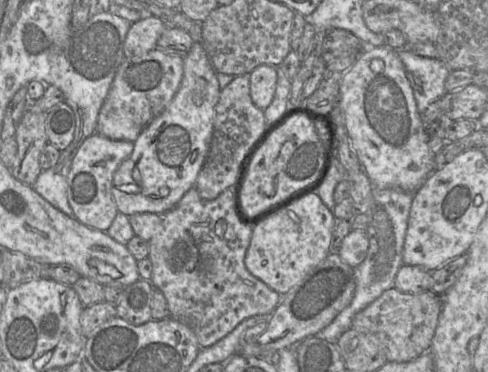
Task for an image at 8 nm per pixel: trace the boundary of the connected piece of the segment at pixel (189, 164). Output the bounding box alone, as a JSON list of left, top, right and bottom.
[112,41,220,216]

